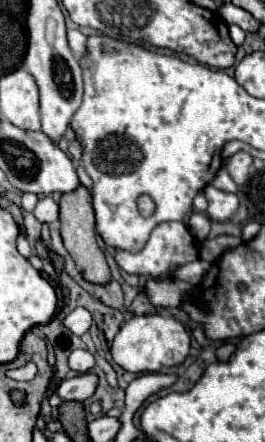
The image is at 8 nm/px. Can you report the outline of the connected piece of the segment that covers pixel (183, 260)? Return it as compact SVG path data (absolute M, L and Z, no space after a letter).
M163 222L159 224L145 248L141 252L137 252L135 256L119 256L119 250L115 254L115 262L121 266L121 270L125 270L127 274L137 274L137 276L149 276L149 278L165 278L171 276L179 266L199 260L199 252L197 252L197 244L189 232L189 228L183 222Z

